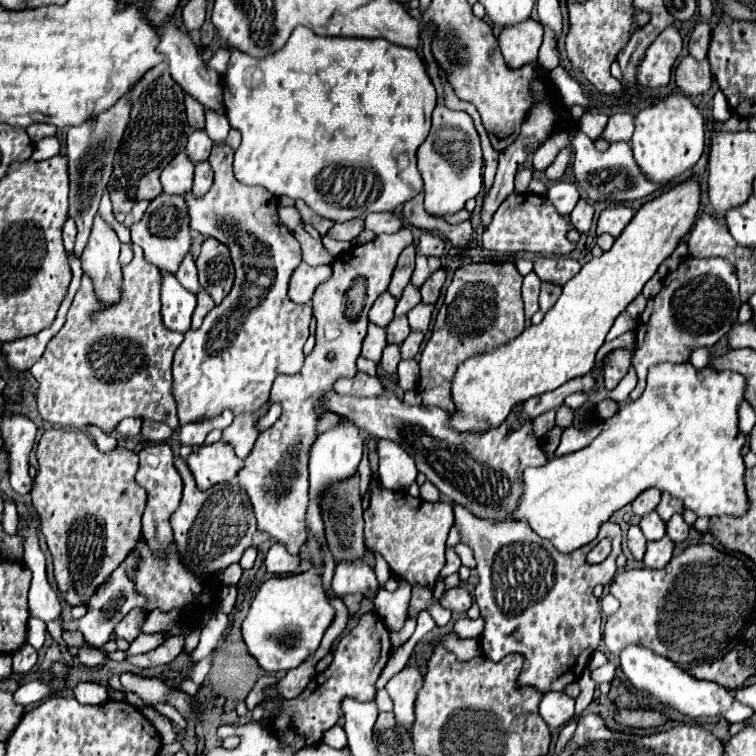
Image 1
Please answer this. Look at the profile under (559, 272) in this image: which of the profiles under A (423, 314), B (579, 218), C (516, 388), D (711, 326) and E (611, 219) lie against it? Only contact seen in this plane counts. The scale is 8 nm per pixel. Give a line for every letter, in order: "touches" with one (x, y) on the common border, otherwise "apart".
A: apart
B: apart
C: touches (572, 277)
D: apart
E: apart

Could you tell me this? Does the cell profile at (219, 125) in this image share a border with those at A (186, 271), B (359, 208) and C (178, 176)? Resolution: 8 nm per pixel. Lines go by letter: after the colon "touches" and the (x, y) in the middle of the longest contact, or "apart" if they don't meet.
A: apart
B: touches (228, 120)
C: apart

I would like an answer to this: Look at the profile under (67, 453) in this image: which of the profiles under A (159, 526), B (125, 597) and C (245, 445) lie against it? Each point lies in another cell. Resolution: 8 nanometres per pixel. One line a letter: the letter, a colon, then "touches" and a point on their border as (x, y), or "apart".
A: touches (143, 488)
B: touches (110, 575)
C: apart

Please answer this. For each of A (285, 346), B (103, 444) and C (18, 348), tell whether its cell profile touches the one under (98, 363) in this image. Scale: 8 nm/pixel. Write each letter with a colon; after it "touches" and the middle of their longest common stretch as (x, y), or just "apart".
A: touches (171, 381)
B: touches (99, 428)
C: touches (64, 322)

